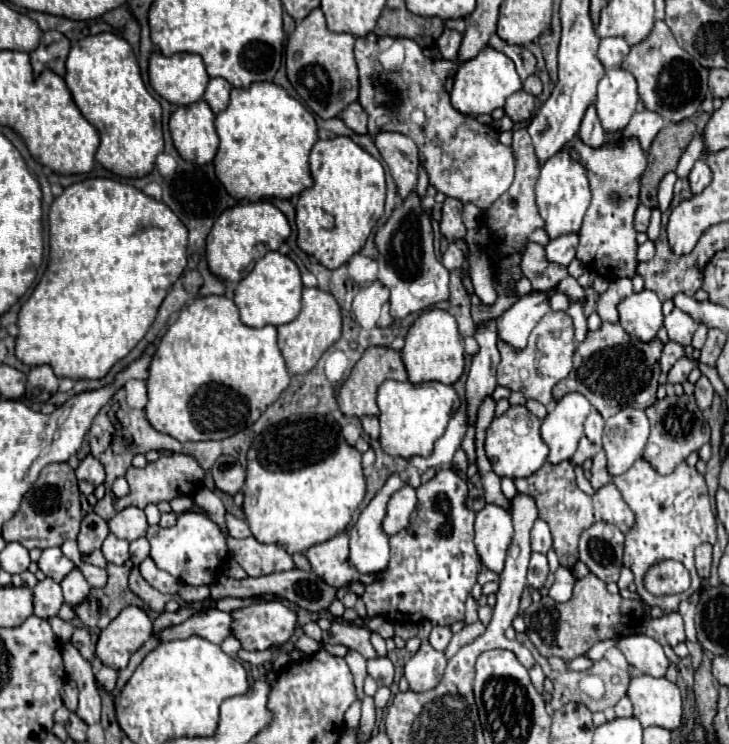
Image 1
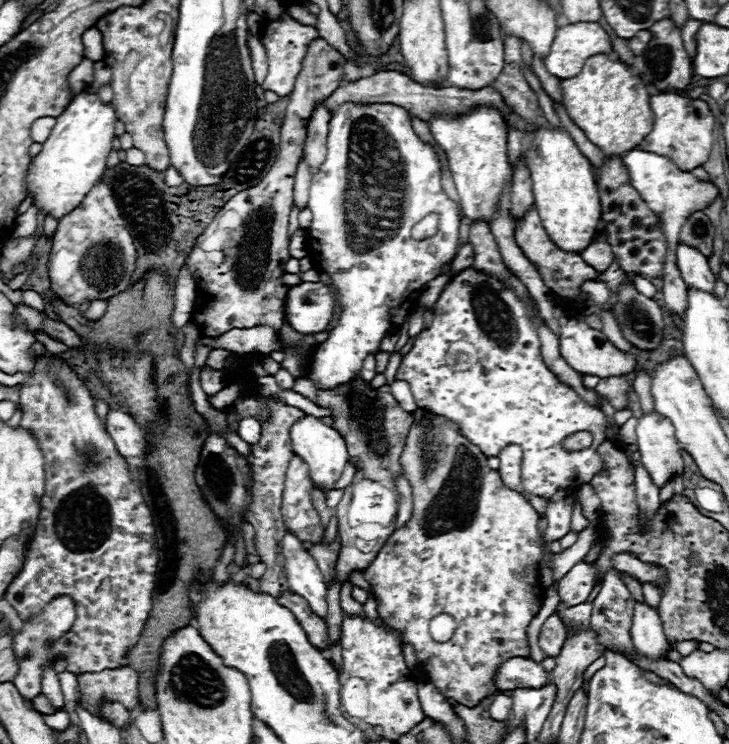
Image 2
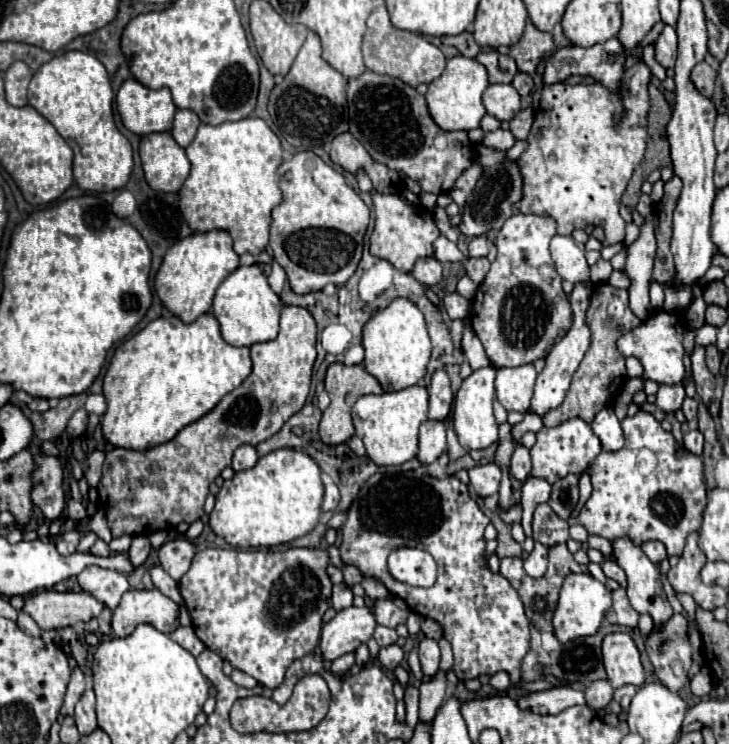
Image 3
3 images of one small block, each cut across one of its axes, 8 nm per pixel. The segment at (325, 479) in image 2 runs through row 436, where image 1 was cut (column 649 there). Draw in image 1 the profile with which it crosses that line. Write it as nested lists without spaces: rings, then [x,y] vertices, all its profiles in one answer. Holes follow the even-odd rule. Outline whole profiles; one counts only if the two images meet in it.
[[[650,290],[640,294],[628,296],[620,306],[620,324],[630,334],[636,336],[640,342],[650,342],[656,338],[658,330],[662,328],[662,302]]]

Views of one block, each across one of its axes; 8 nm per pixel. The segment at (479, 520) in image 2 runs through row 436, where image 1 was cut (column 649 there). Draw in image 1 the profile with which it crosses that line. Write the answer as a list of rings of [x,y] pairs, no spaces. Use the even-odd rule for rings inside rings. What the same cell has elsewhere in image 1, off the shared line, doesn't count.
[[[668,394],[662,400],[656,400],[650,408],[646,408],[646,416],[650,420],[650,438],[644,448],[644,460],[658,472],[670,474],[678,464],[682,464],[690,452],[698,452],[702,444],[710,438],[710,428],[706,432],[706,422],[696,406],[694,396],[676,396]]]

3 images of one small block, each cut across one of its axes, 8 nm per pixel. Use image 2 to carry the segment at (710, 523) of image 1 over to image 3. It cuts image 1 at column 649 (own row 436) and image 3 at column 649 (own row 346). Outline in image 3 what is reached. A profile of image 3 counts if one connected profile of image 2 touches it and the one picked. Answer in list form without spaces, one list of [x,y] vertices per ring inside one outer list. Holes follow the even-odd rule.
[[[640,410],[622,420],[626,444],[618,452],[600,452],[588,466],[592,476],[592,496],[582,506],[572,524],[582,524],[590,534],[618,540],[630,538],[636,546],[658,540],[666,546],[668,556],[680,556],[686,536],[698,532],[706,508],[706,484],[702,472],[702,456],[678,456],[678,444],[672,432],[666,432],[660,422]]]

